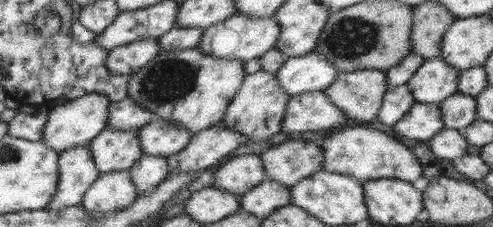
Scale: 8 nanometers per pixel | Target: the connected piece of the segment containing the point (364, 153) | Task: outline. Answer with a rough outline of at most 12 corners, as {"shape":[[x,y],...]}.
{"shape":[[372,127],[334,129],[322,170],[412,183],[423,166]]}

